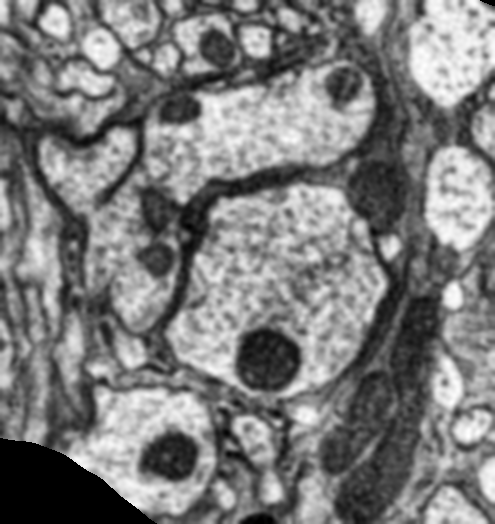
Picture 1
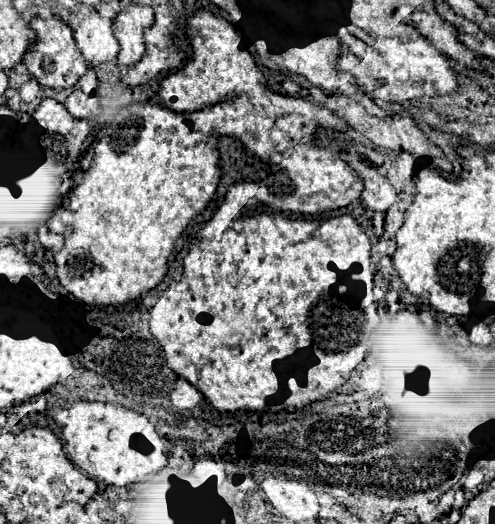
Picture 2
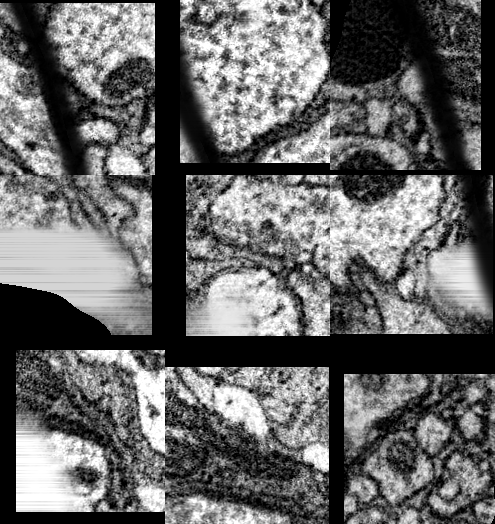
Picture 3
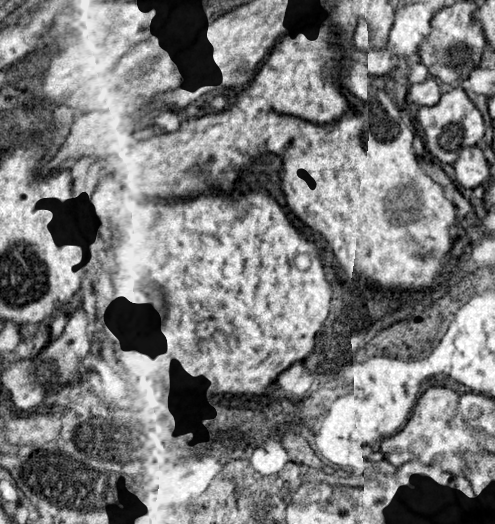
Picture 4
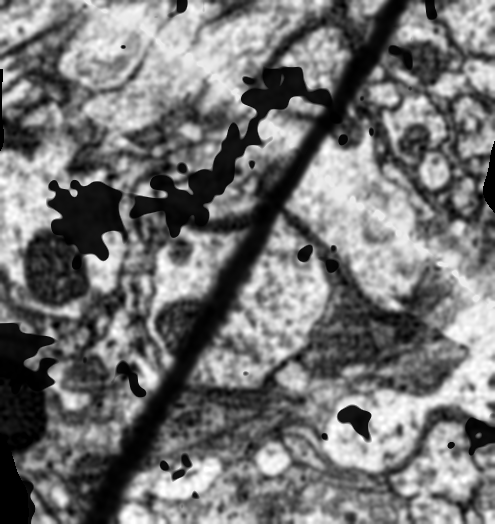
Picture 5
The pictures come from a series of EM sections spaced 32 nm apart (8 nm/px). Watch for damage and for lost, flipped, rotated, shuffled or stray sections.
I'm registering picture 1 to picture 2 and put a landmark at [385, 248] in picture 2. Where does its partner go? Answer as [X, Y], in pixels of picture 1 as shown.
[178, 379]

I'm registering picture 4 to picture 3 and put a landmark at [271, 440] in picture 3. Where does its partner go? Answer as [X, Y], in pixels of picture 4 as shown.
[220, 462]

